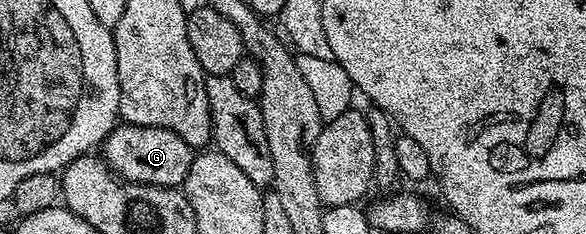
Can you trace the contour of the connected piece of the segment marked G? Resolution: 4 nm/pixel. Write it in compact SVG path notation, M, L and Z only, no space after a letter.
M119 123L106 135L100 145L100 156L115 177L127 184L151 184L161 188L185 185L192 166L195 149L190 148L178 134L167 128Z

